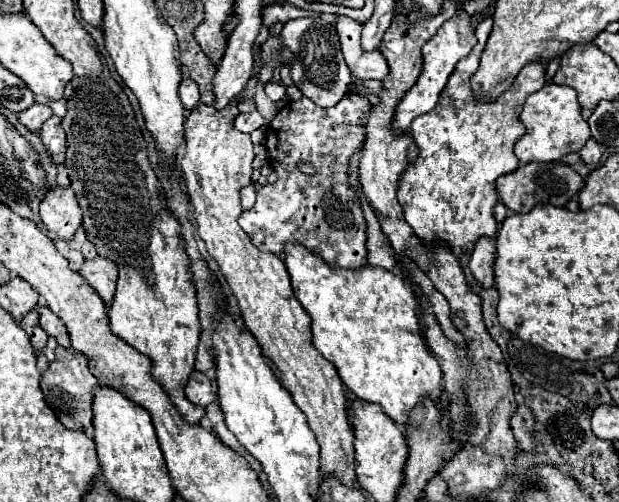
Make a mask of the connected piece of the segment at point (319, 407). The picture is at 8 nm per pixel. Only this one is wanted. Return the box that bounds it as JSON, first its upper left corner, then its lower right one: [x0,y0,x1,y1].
[180,103,354,485]

